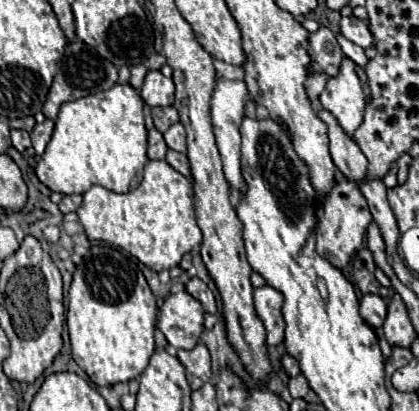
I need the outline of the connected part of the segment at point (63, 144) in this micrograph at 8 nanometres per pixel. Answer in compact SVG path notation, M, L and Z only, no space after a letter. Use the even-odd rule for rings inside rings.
M115 83L107 91L61 105L53 137L37 163L35 173L43 185L61 195L85 193L91 185L127 193L141 183L147 161L147 129L139 91L129 83Z

